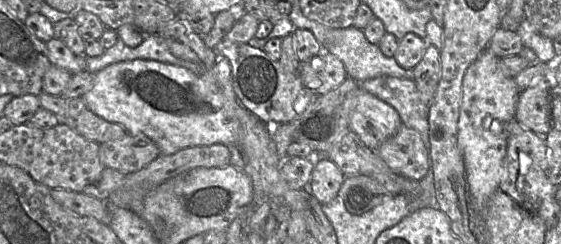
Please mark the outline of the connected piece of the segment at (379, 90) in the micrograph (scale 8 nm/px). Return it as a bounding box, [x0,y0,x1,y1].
[359,76,429,150]

